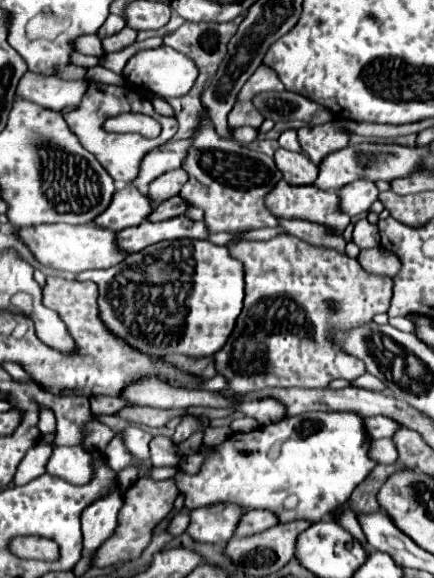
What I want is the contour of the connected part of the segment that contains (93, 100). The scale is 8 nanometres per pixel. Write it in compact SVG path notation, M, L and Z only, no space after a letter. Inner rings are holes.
M91 82L89 84L89 90L85 92L81 104L77 110L73 112L65 112L63 114L65 122L69 124L69 128L79 136L81 144L91 150L91 154L95 154L95 158L101 162L101 166L109 172L109 176L115 180L115 182L123 182L123 184L131 184L133 178L137 178L139 174L139 168L141 168L141 160L145 158L147 152L151 152L153 148L157 146L163 146L165 142L169 142L179 126L177 126L177 120L175 118L167 118L167 116L161 116L155 112L153 104L145 104L143 98L129 98L127 96L127 90L123 92L121 86L109 86L109 84L101 84L101 82ZM123 112L141 112L141 114L147 114L151 118L155 118L159 124L161 124L161 136L159 138L143 138L136 133L111 133L103 130L103 122L111 116L119 116Z

